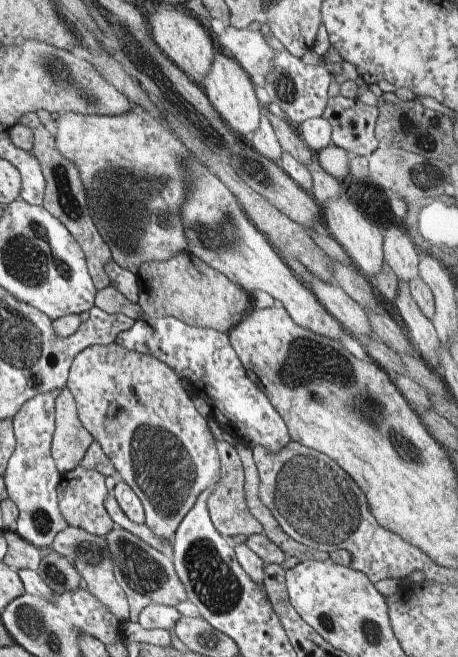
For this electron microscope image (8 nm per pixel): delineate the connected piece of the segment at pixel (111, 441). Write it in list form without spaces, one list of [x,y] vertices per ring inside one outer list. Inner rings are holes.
[[[113,343],[107,346],[92,346],[82,350],[72,362],[67,388],[74,396],[77,405],[77,414],[83,428],[100,444],[102,451],[110,458],[112,465],[118,474],[118,479],[123,481],[142,502],[145,513],[145,526],[164,543],[172,542],[175,538],[176,530],[182,518],[192,509],[198,501],[200,494],[204,490],[209,490],[216,485],[221,478],[221,461],[216,449],[215,436],[209,428],[210,419],[204,419],[193,404],[193,393],[187,391],[182,386],[181,379],[164,362],[154,356],[139,354],[135,351],[128,351],[118,344]]]

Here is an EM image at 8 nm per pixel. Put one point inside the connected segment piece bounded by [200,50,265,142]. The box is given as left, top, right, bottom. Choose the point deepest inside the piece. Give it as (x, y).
(229, 88)

